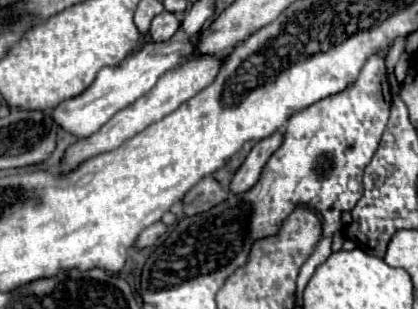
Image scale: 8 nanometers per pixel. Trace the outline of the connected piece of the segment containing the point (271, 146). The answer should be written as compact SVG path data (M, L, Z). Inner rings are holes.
M276 131L274 135L258 141L252 147L252 151L248 153L248 157L244 159L244 163L240 165L240 169L236 171L236 175L232 177L230 193L244 193L248 189L252 189L258 183L266 161L280 147L280 143L282 143L282 133L280 131Z

